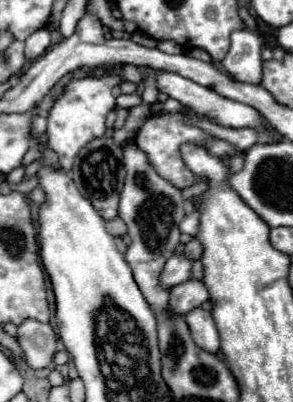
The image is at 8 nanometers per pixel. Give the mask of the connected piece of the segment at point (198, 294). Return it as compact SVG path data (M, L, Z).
M189 279L181 285L175 285L171 289L171 299L169 299L169 309L173 309L173 313L189 313L189 309L199 307L201 303L205 303L209 299L209 291L203 285L203 281L199 279Z

